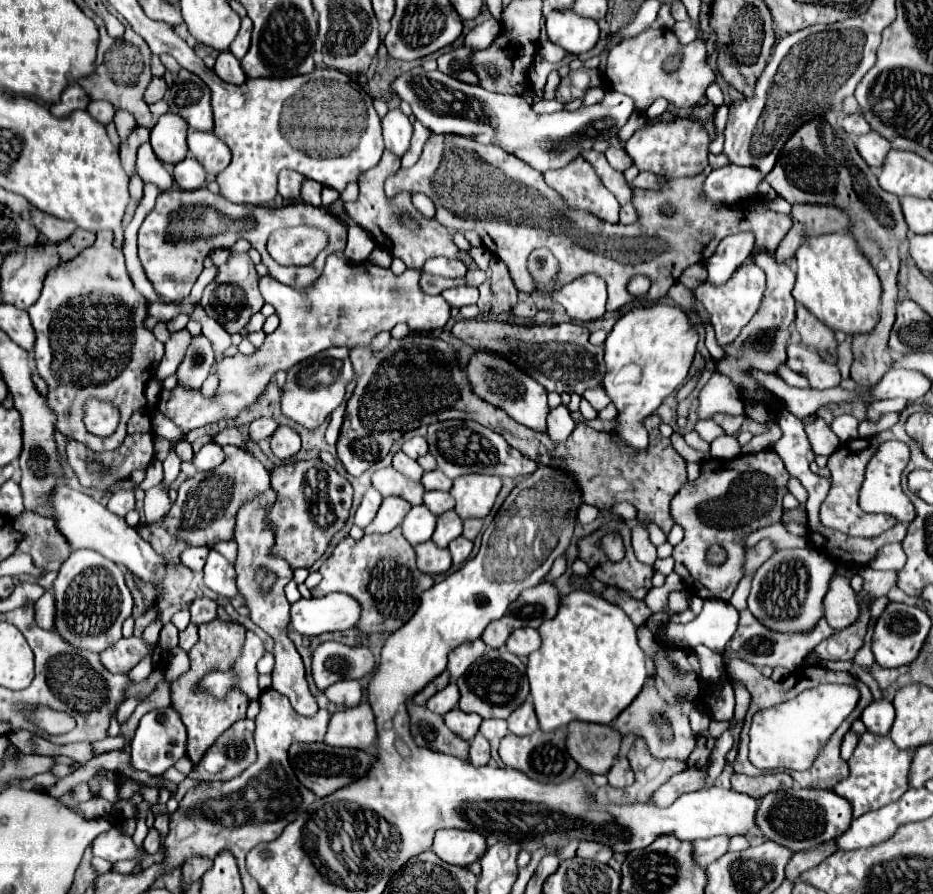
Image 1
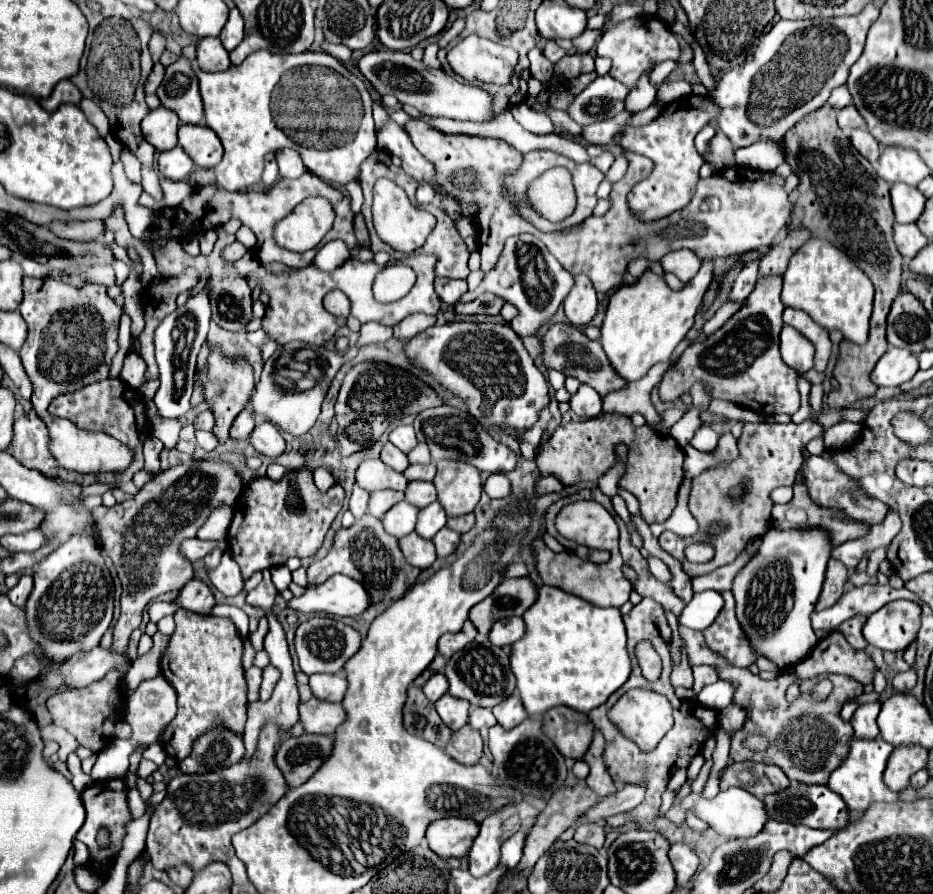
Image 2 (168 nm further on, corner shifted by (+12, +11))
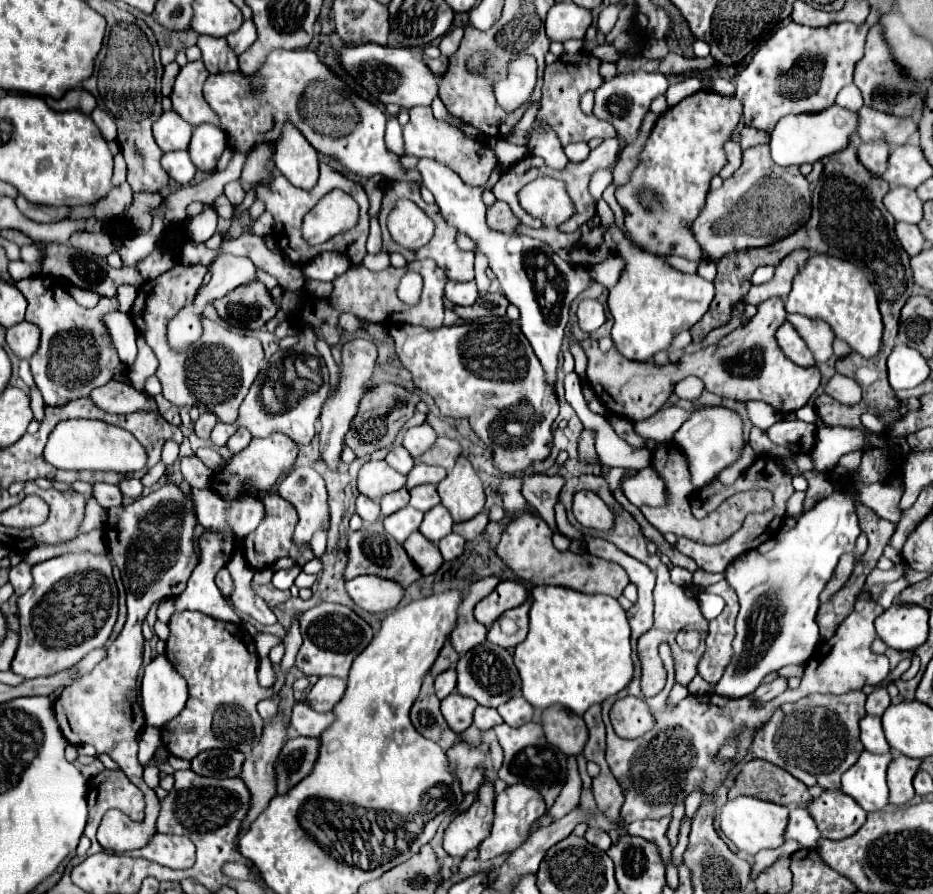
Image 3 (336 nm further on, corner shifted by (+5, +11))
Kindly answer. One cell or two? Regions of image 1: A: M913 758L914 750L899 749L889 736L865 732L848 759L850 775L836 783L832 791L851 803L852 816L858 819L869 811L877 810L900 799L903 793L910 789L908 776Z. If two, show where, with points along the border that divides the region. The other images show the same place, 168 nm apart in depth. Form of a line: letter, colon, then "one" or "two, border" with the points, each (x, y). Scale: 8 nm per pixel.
A: one

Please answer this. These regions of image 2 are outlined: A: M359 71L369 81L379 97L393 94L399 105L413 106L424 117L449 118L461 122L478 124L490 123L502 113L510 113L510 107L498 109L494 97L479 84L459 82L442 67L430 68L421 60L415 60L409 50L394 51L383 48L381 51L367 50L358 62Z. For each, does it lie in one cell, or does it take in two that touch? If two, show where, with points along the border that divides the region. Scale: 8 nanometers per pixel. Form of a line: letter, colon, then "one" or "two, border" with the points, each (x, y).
A: one

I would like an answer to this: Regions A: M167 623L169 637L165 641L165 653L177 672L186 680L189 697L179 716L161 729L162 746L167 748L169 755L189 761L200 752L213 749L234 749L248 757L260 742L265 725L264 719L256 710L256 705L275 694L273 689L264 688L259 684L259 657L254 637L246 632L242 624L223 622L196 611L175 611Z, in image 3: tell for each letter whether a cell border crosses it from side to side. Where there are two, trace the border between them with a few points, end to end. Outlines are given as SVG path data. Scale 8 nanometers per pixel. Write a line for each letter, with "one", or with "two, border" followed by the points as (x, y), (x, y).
A: one

